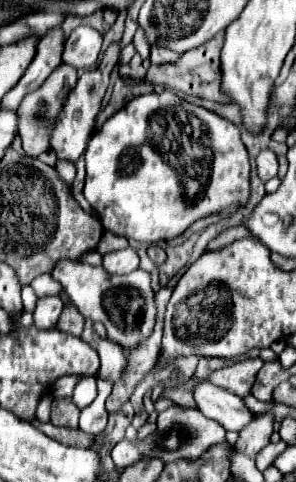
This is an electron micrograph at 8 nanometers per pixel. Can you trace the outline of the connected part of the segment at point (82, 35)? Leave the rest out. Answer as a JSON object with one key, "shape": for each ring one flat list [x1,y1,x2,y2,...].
{"shape":[[80,25,76,27,68,41,66,41,66,49,64,49,64,63,76,67,76,69,88,69,92,67,102,51,102,33,96,31,94,27,88,25]]}

